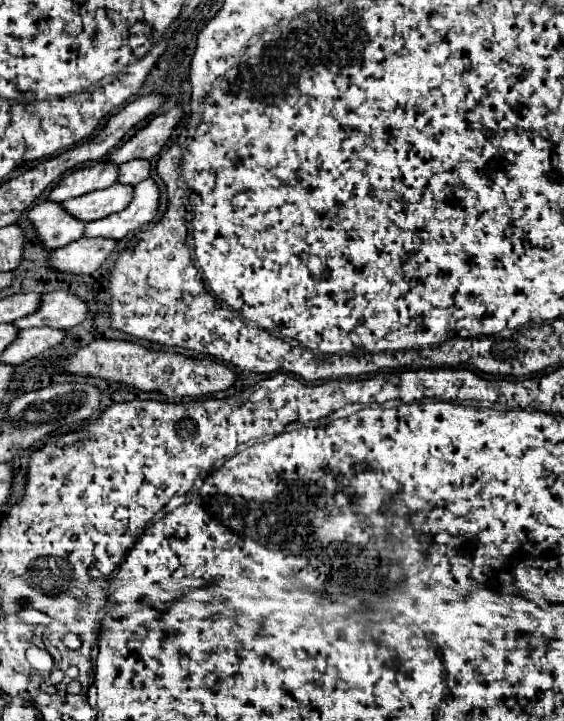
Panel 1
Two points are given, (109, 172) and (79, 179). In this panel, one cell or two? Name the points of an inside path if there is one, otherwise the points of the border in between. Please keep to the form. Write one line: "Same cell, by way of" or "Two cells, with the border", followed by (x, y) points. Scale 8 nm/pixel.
Same cell, by way of (92, 183)

